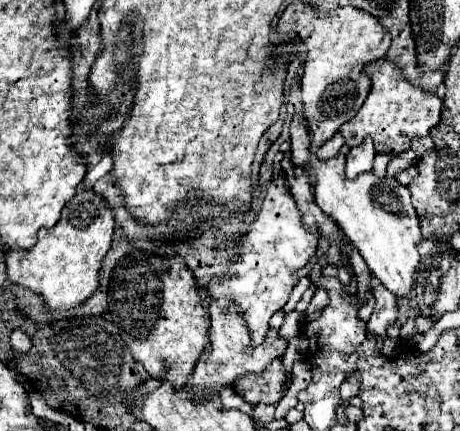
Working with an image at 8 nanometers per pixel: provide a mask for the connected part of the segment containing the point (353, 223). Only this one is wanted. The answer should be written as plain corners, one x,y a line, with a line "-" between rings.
295,115
291,121
293,163
295,167
307,169
313,175
317,205
323,209
325,215
335,219
343,235
349,237
361,251
369,271
397,297
407,297
411,293
413,275
419,265
417,243
421,239
421,225
411,203
409,189
391,177
377,177
373,171
367,171
349,181
345,177
343,153
321,161
311,149
309,127
301,115

